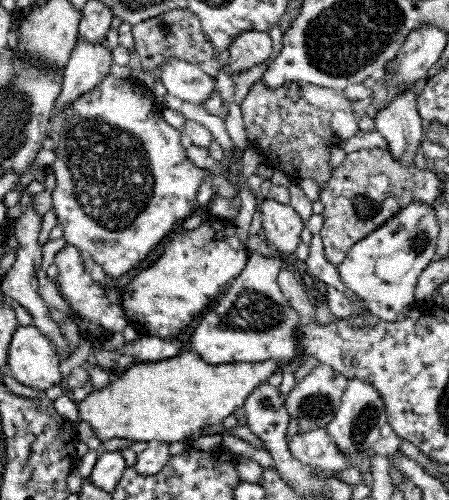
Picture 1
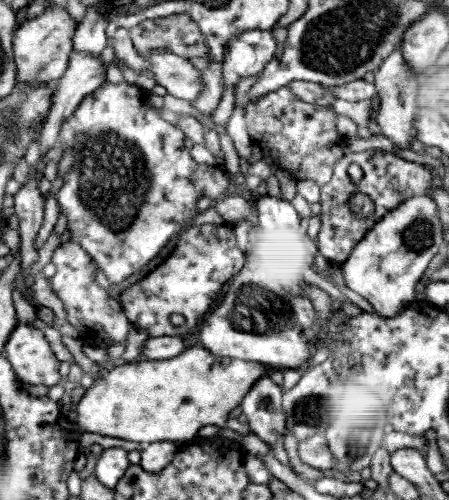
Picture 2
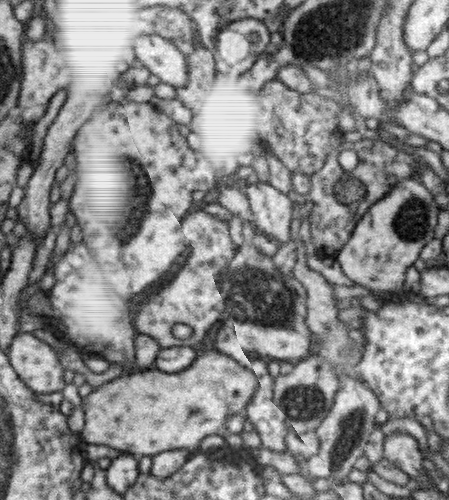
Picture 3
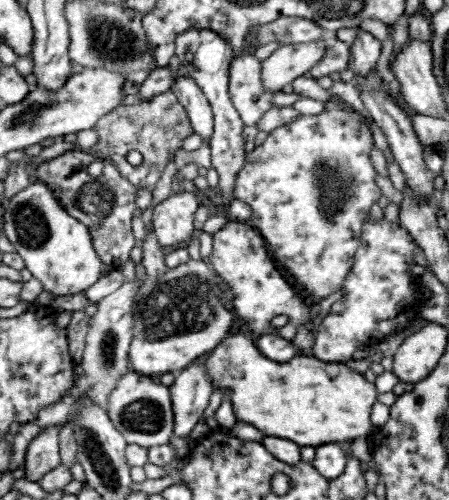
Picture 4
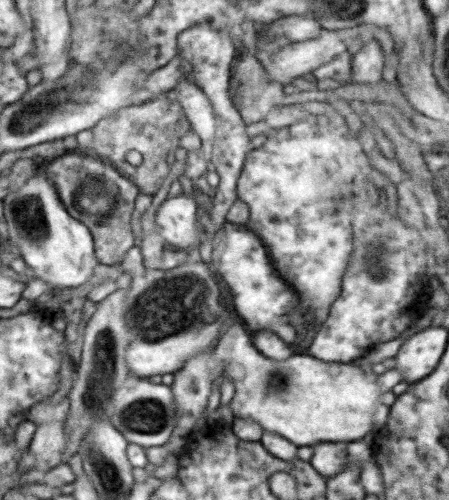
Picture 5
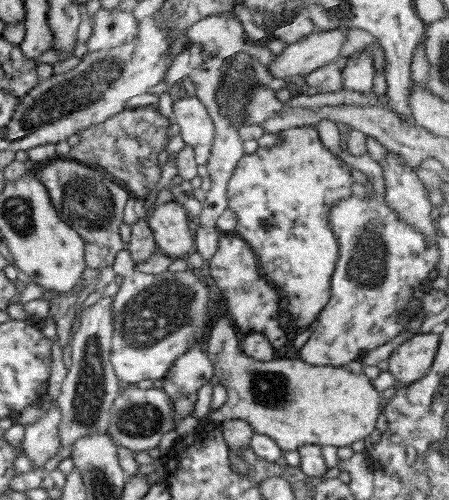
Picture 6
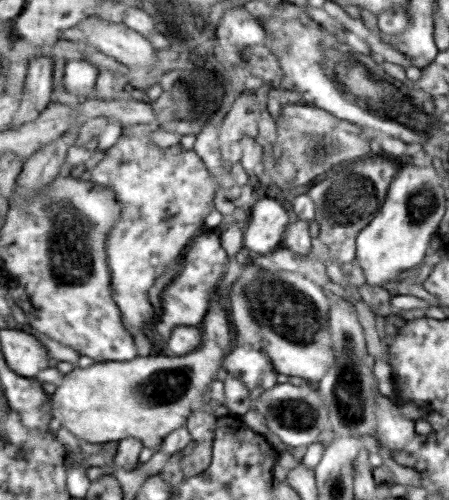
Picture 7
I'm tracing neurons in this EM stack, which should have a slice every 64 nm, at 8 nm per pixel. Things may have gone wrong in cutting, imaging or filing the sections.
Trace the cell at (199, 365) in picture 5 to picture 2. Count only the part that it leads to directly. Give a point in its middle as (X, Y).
(263, 407)

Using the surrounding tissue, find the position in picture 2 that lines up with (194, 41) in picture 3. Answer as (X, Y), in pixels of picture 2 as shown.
(200, 51)

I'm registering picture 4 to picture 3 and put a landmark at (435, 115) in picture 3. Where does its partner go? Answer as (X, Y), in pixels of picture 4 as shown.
(7, 125)

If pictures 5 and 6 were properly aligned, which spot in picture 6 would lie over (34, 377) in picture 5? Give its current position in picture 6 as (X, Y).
(24, 381)

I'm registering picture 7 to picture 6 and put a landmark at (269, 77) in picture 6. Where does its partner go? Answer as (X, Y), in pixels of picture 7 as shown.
(169, 73)

